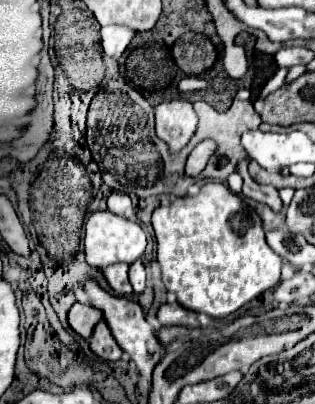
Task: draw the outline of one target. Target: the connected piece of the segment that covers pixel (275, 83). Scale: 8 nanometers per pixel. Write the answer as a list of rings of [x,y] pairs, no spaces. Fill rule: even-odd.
[[[278,68],[273,77],[270,78],[260,90],[258,99],[264,99],[272,92],[281,88],[285,83],[286,75],[287,75],[286,69]]]

